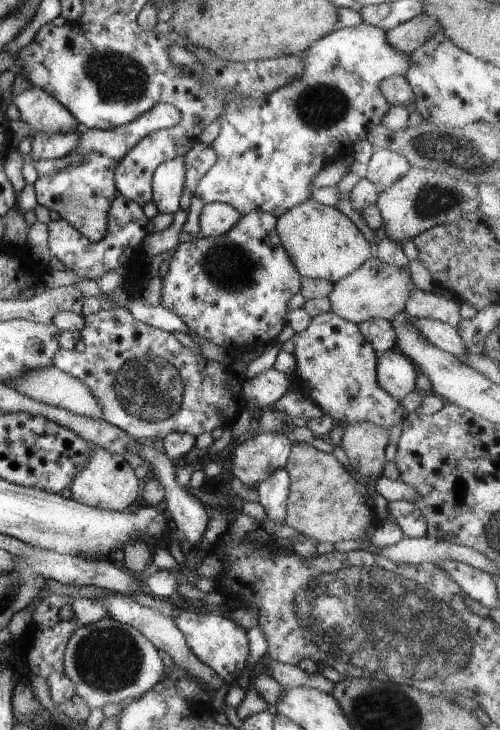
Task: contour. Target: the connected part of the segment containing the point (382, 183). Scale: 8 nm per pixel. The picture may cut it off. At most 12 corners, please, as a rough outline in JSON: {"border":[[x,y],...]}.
{"border":[[376,148],[366,178],[379,194],[411,168],[396,152]]}

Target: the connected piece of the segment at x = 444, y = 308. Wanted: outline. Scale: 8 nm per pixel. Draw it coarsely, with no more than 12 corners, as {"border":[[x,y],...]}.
{"border":[[414,290],[405,311],[456,327],[460,304]]}

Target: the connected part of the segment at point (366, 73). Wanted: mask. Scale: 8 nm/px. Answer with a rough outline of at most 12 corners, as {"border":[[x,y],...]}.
{"border":[[364,22],[264,99],[225,92],[195,191],[278,218],[389,104],[409,55]]}

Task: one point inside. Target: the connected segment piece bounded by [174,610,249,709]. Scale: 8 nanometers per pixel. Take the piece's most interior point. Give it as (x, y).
(218, 642)

